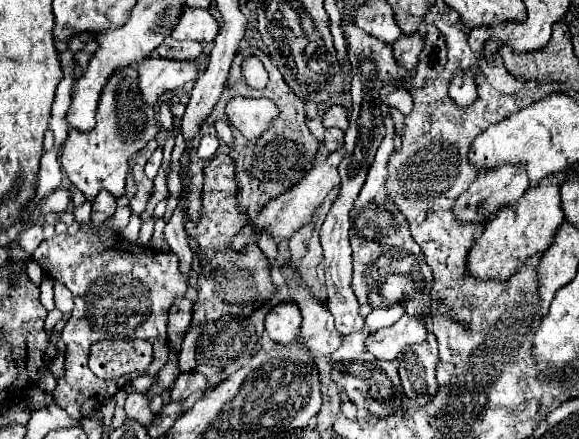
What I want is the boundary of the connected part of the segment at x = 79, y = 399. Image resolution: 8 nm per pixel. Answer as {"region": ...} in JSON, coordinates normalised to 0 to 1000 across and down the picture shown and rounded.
{"region":[[[136,526],[133,535],[102,533],[74,547],[60,567],[57,590],[71,604],[74,622],[95,640],[105,640],[126,667],[126,713],[112,736],[112,850],[98,863],[98,882],[88,895],[95,918],[112,932],[126,954],[143,954],[171,932],[202,891],[185,891],[185,868],[164,859],[150,836],[154,795],[174,772],[254,772],[275,790],[271,818],[254,841],[254,854],[268,859],[288,827],[288,713],[302,677],[323,667],[323,636],[309,617],[309,590],[299,576],[261,572],[254,563],[233,563],[212,540],[192,531],[168,535],[164,526]]]}

